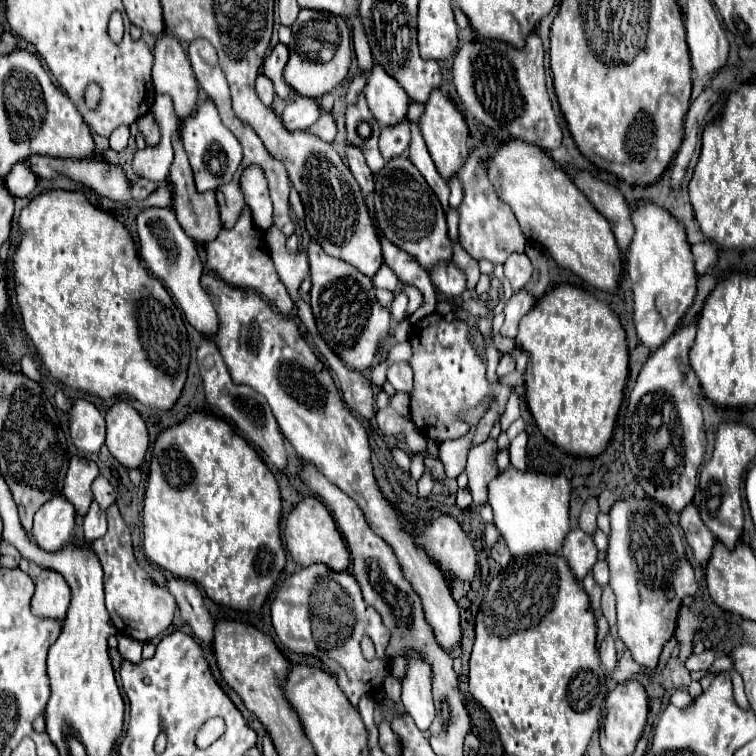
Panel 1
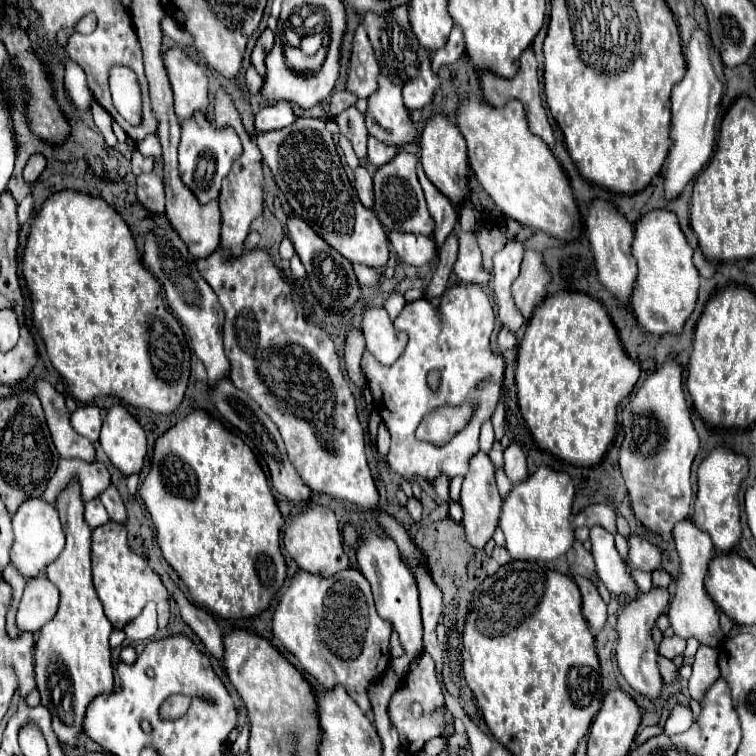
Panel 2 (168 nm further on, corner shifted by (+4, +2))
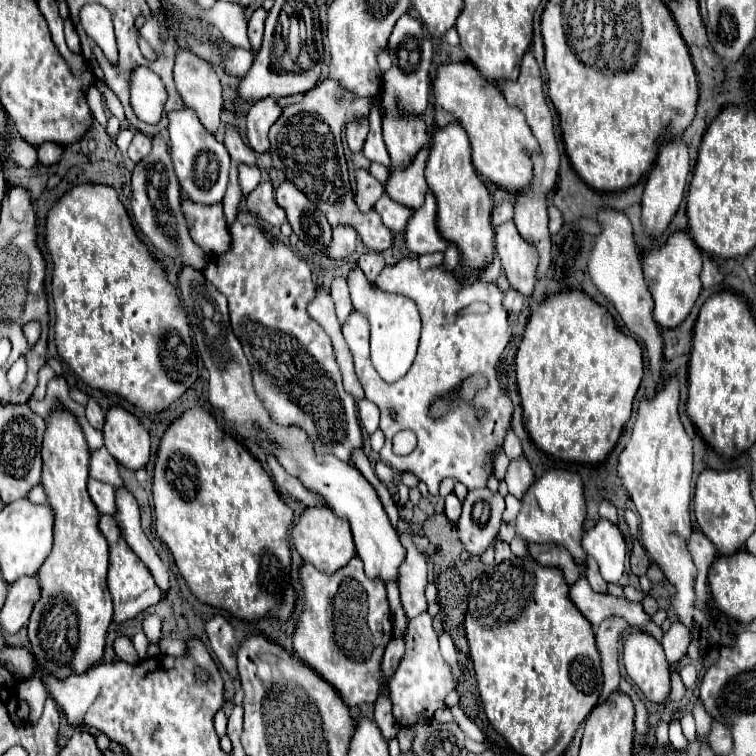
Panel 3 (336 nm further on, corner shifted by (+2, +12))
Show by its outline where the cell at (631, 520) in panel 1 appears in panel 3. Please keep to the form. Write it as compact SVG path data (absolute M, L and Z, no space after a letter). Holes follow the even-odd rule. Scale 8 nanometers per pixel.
M645 632L631 634L623 648L623 664L647 700L655 704L667 700L671 690L671 670L663 646L653 636Z

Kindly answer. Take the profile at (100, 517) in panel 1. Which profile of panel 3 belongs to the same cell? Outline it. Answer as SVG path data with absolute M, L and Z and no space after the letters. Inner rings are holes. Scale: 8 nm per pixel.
M91 478L89 480L89 494L91 494L91 498L97 504L101 514L113 514L117 510L115 508L115 488L113 486Z

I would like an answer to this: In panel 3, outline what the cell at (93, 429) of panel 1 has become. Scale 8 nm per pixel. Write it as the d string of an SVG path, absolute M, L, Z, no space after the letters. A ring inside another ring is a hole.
M91 398L91 400L87 402L87 406L85 406L85 416L87 416L87 420L89 420L89 424L91 424L93 428L97 428L97 430L103 428L105 414L103 414L103 410L99 408L99 404L97 404L93 398Z

